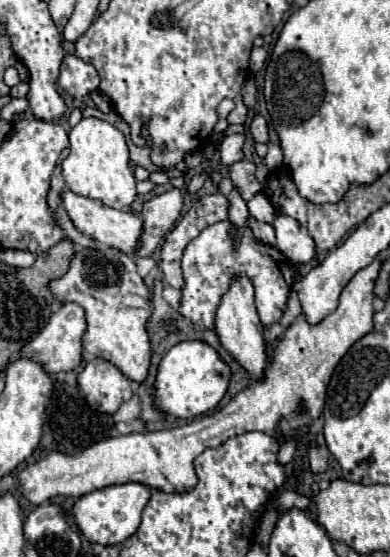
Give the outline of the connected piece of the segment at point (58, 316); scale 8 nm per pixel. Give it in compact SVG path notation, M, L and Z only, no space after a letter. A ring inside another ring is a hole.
M63 304L47 322L47 326L29 342L21 348L21 358L29 358L37 364L43 366L45 372L67 372L73 370L81 364L81 336L85 334L85 314L83 308L77 304Z

